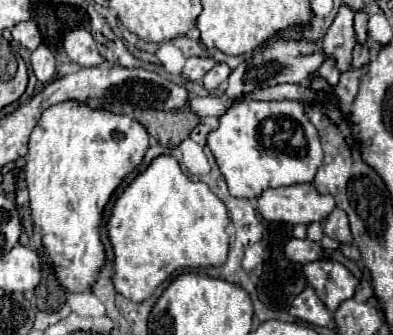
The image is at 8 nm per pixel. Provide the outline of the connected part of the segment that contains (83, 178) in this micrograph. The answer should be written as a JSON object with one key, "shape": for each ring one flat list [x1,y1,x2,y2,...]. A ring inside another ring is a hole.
{"shape":[[73,99,49,107,33,129,29,139,29,153,25,157,25,181,31,199,31,217,33,223,41,227,43,245,53,261,55,275,67,291,87,291,95,281,105,257,99,239,99,221,103,207,117,185,125,179,125,175,143,161,147,147,149,135,137,119,129,115,115,115,103,109,93,109,87,107,87,103,79,103]]}

